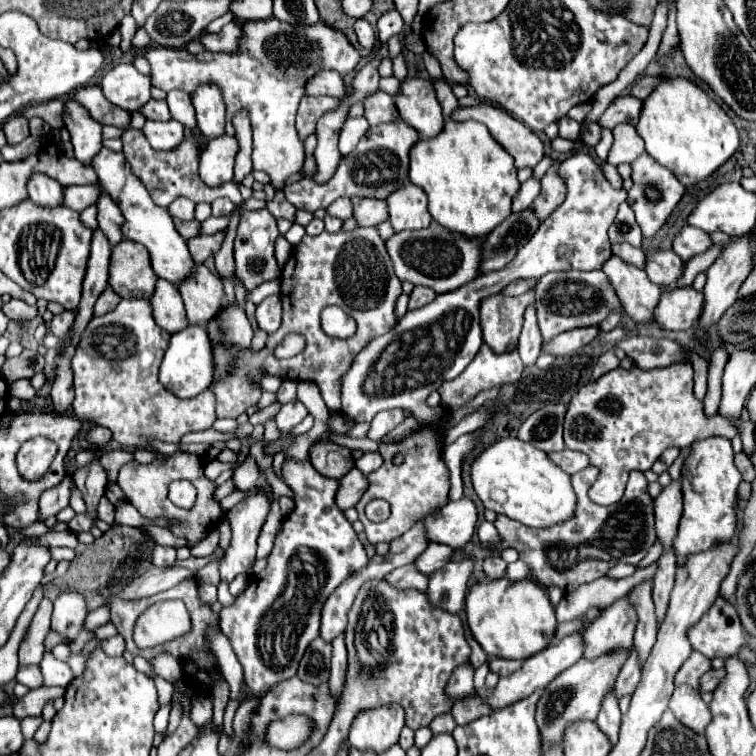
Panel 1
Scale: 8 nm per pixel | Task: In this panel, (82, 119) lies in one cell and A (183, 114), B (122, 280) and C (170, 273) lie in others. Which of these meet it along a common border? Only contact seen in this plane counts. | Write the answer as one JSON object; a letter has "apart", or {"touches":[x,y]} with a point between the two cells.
{"A":"apart","B":"apart","C":{"touches":[95,156]}}

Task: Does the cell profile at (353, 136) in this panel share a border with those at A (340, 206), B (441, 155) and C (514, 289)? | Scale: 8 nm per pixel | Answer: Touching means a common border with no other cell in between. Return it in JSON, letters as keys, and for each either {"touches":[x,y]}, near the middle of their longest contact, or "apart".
{"A":"apart","B":"apart","C":"apart"}

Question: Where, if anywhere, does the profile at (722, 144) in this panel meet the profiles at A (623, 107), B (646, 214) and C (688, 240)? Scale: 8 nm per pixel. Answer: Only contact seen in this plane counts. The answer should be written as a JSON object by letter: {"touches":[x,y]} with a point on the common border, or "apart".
{"A":{"touches":[639,114]},"B":{"touches":[666,167]},"C":"apart"}

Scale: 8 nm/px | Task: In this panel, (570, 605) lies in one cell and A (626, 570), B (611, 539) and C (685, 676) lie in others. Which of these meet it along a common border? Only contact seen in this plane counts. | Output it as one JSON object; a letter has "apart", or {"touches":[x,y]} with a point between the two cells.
{"A":{"touches":[621,578]},"B":{"touches":[584,583]},"C":"apart"}

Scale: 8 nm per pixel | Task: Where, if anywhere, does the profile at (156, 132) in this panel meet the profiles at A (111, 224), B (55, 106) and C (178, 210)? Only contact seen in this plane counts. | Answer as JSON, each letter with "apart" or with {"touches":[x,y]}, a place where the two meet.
{"A":"apart","B":"apart","C":"apart"}

